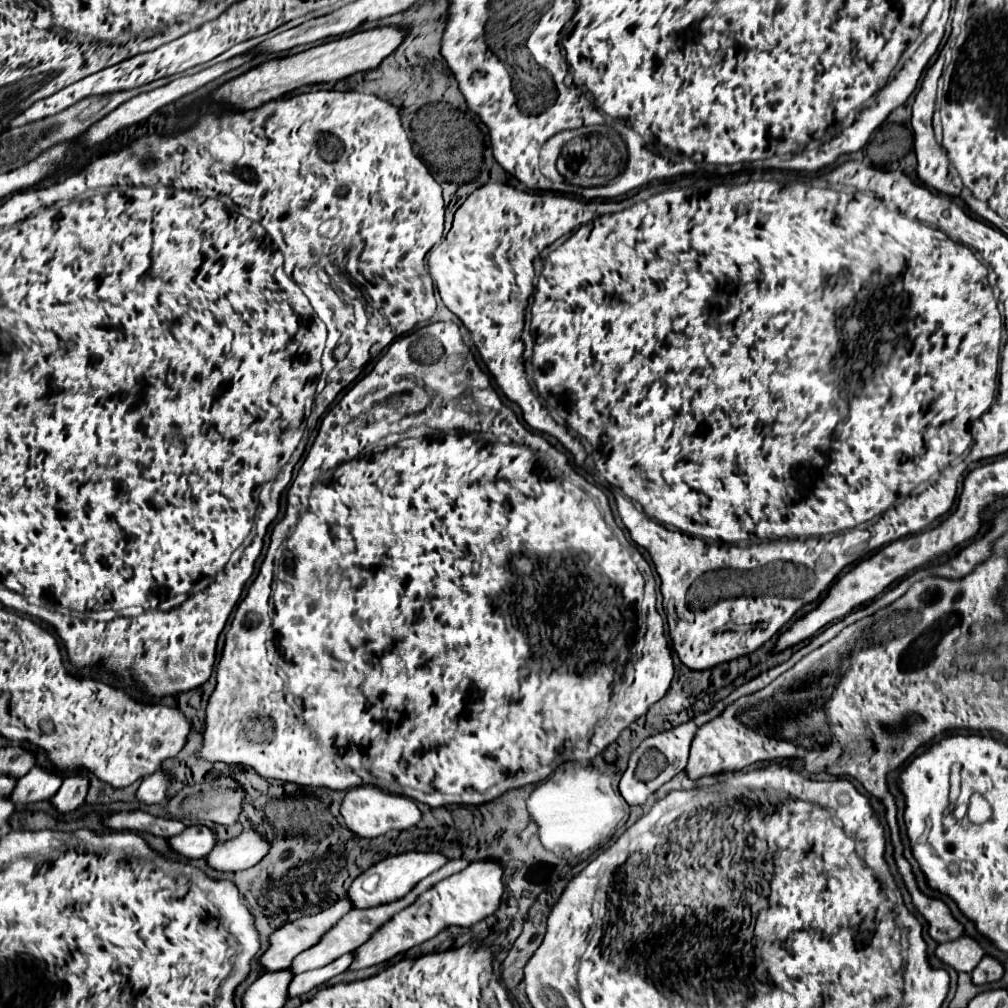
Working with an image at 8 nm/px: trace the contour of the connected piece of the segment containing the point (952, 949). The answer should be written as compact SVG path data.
M959 936L957 940L939 944L935 954L945 964L953 966L957 972L971 972L979 964L979 960L985 956L985 950L977 938Z

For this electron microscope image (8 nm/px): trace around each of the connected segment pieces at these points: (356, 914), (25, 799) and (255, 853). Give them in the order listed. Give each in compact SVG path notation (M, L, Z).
M457 858L457 860L451 860L451 862L447 862L443 868L439 868L439 872L433 872L431 876L427 876L427 878L423 878L407 896L403 896L403 898L399 898L399 900L395 900L395 902L387 902L387 904L379 904L379 906L373 906L373 908L353 908L351 912L347 912L337 924L335 924L335 928L331 928L321 940L319 940L319 944L315 944L315 946L311 946L311 948L307 948L305 952L301 952L299 956L297 956L297 960L291 964L291 970L293 970L293 974L299 974L299 972L307 972L307 970L313 970L313 968L321 968L321 966L327 966L327 964L331 964L333 960L337 960L339 956L343 956L343 954L347 954L347 952L353 952L353 950L357 950L361 944L365 944L385 922L389 922L397 912L401 912L403 908L407 908L409 904L413 904L425 890L429 890L429 888L433 888L439 880L443 880L443 878L447 878L447 876L451 876L451 874L457 874L457 872L461 872L463 868L467 868L471 862L469 860L465 860L465 858Z
M33 766L25 776L17 780L15 790L11 792L11 800L29 804L29 802L51 798L59 790L61 782L63 782L61 774L41 766Z
M247 828L237 838L219 842L215 850L207 854L207 862L211 868L221 872L239 872L247 870L263 860L271 850L271 842L265 840L259 832Z

